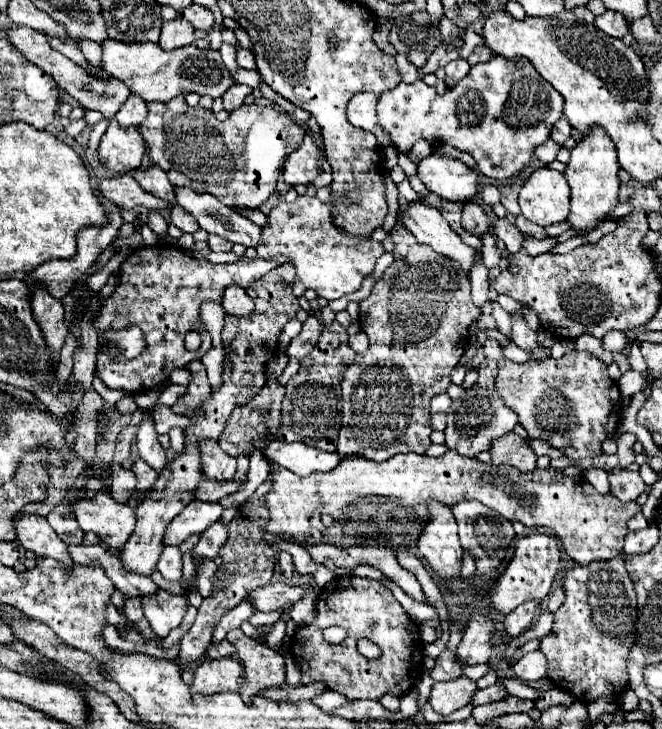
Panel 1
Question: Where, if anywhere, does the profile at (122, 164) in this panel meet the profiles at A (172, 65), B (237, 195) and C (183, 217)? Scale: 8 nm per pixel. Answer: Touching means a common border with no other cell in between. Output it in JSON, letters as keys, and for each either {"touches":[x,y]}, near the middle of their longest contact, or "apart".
{"A":"apart","B":{"touches":[143,138]},"C":"apart"}

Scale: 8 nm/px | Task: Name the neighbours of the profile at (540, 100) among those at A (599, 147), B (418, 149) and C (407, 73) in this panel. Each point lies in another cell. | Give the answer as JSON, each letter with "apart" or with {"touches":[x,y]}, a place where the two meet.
{"A":"apart","B":{"touches":[423,139]},"C":{"touches":[409,83]}}

